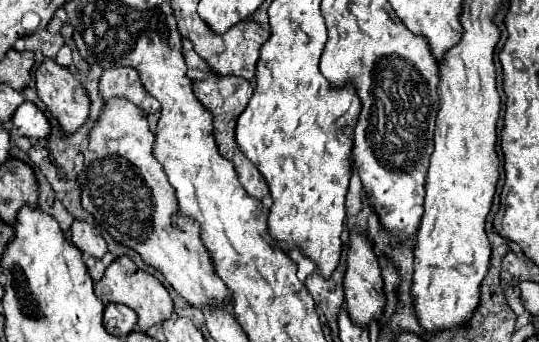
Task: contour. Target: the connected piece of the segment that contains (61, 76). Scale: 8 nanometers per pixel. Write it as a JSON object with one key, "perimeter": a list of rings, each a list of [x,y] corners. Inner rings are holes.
{"perimeter":[[[47,57],[35,73],[35,83],[37,95],[57,117],[63,131],[73,133],[85,123],[91,101],[87,89],[69,67]]]}

